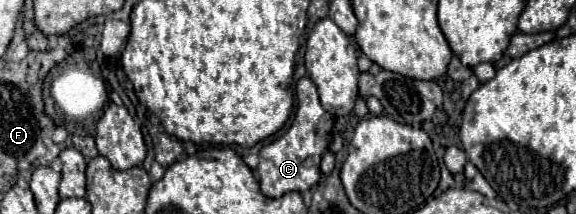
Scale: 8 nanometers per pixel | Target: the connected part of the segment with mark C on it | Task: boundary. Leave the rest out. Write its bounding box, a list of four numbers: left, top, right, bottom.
[258,77,334,197]

